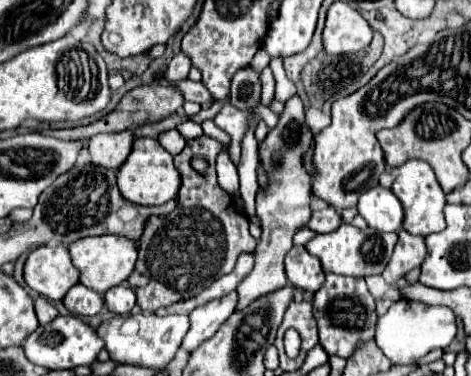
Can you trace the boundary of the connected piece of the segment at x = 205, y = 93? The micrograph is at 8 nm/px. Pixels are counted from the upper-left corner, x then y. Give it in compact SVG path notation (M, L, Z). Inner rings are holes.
M183 80L183 82L177 82L175 84L177 88L181 86L183 88L183 94L185 94L185 100L191 100L191 102L197 102L197 104L205 104L205 102L215 102L215 98L211 96L211 92L201 84L201 82L191 82L191 80Z

